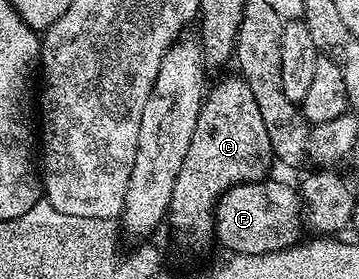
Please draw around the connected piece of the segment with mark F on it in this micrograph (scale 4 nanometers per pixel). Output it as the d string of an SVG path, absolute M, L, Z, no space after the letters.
M273 178L255 180L249 184L239 184L225 190L224 195L216 203L216 231L215 239L221 240L229 249L229 253L241 256L242 254L266 254L267 252L281 252L283 248L290 248L301 239L302 228L302 200L288 184Z

